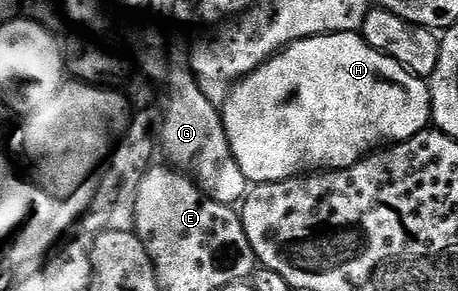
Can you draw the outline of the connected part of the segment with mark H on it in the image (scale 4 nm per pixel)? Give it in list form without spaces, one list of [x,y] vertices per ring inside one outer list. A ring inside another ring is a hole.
[[[359,33],[350,34],[319,34],[313,38],[303,38],[301,42],[293,42],[284,47],[280,53],[275,54],[269,62],[263,62],[253,74],[248,74],[240,79],[232,88],[227,102],[222,106],[222,117],[226,136],[230,140],[230,148],[238,160],[238,166],[248,177],[249,183],[263,184],[266,182],[285,182],[288,178],[307,176],[313,172],[327,172],[330,170],[345,170],[356,162],[360,162],[369,154],[387,148],[397,142],[410,140],[414,135],[429,129],[432,120],[430,108],[430,92],[428,83],[417,74],[411,74],[402,64],[398,64],[390,56],[370,48],[368,41]]]

